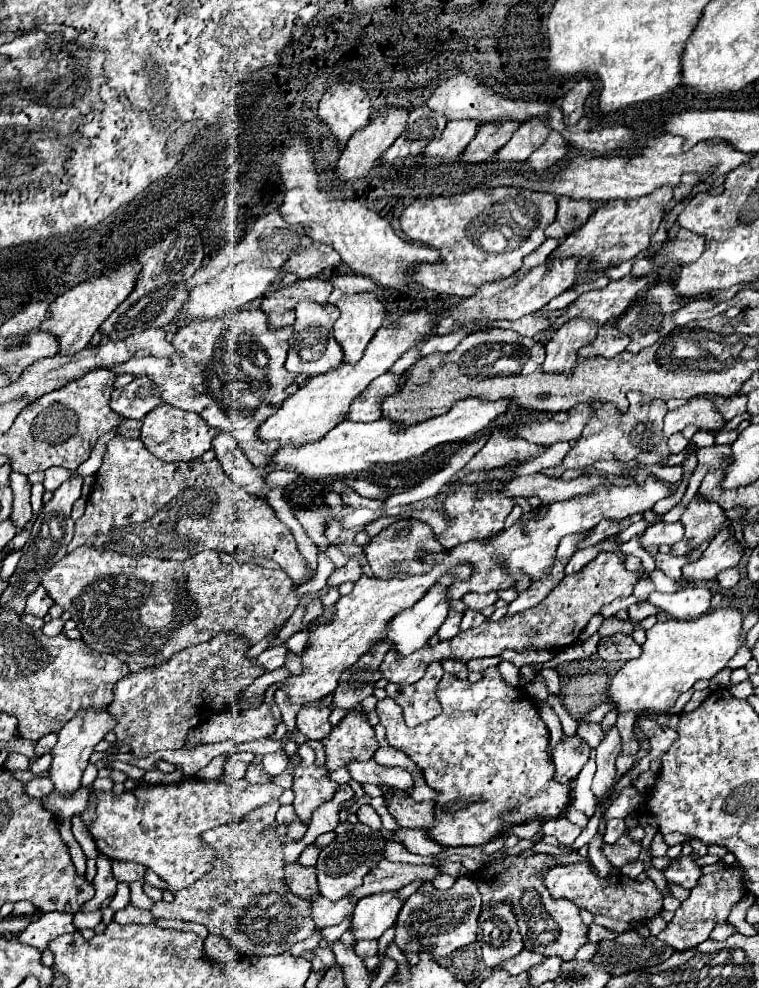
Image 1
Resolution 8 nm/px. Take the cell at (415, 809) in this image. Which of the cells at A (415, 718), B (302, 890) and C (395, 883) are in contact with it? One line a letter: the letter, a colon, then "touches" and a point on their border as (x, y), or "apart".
A: apart
B: apart
C: apart

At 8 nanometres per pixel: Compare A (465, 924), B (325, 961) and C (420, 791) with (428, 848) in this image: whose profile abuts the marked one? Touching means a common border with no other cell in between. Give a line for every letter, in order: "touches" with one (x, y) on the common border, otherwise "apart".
A: apart
B: apart
C: apart

